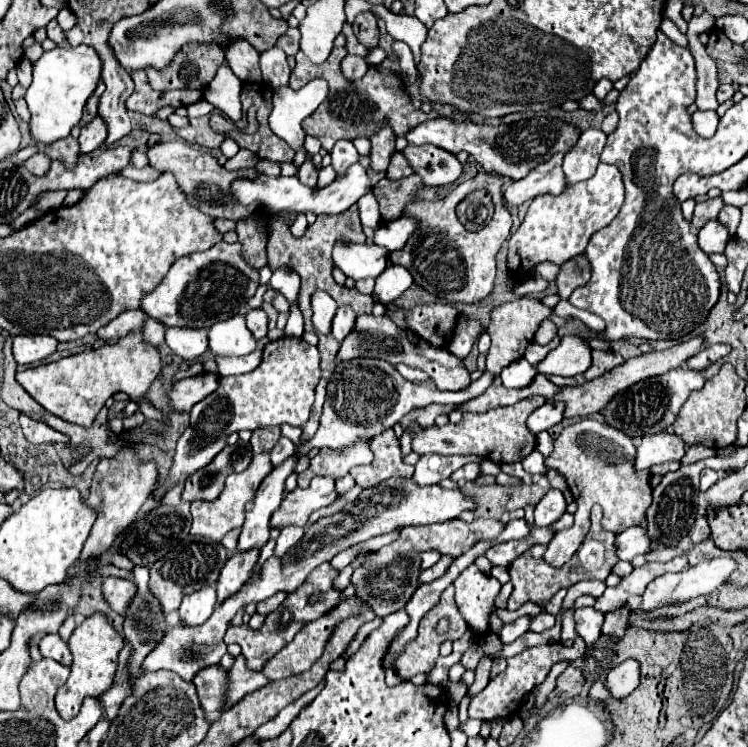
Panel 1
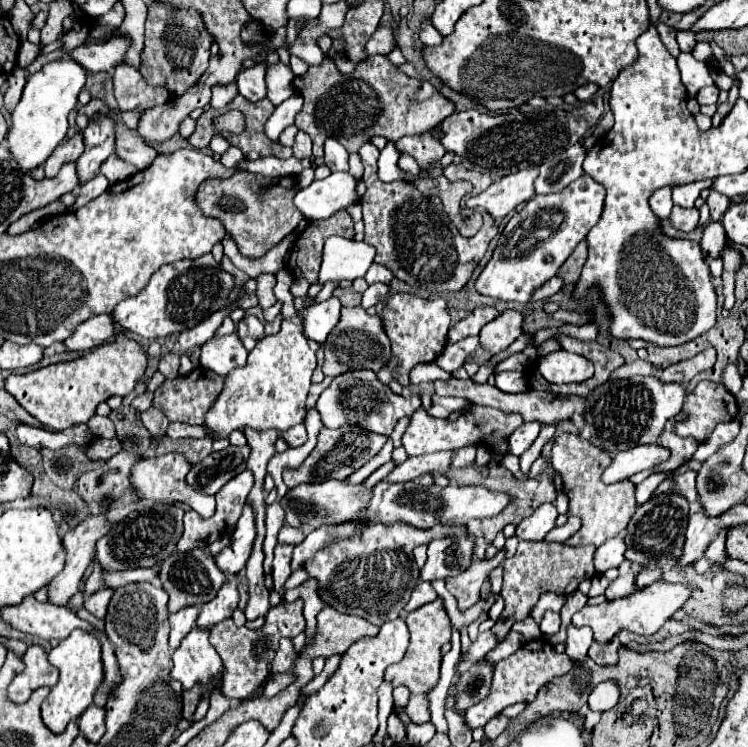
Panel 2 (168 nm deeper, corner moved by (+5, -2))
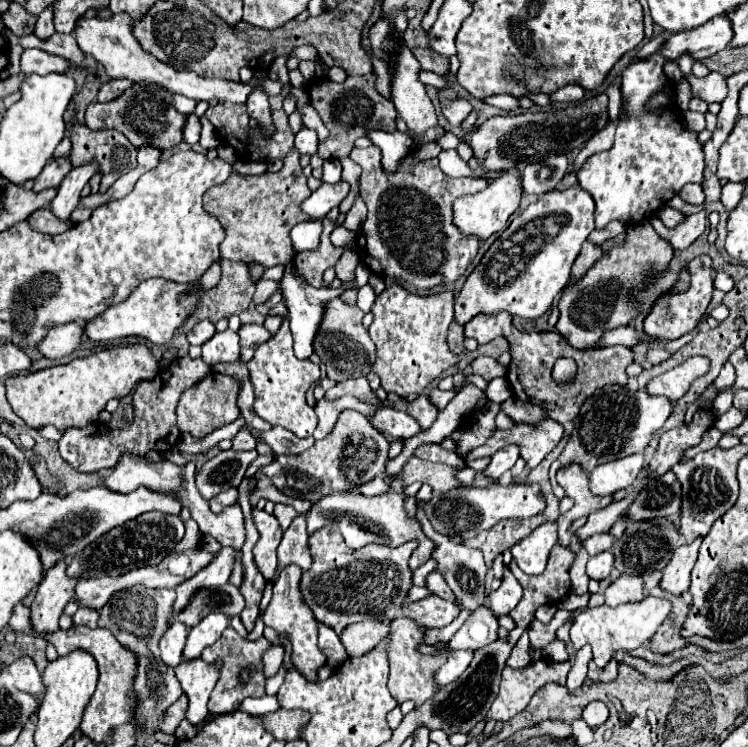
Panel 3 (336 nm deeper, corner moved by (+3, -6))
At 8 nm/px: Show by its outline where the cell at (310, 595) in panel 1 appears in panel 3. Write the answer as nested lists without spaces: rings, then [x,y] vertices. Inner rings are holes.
[[[230,626],[222,632],[220,640],[214,642],[212,646],[208,646],[204,652],[202,652],[202,660],[204,662],[216,662],[216,660],[222,660],[222,670],[220,670],[220,678],[216,682],[216,688],[210,696],[210,702],[208,702],[208,710],[210,714],[214,716],[220,716],[224,712],[234,712],[240,708],[242,700],[252,696],[252,698],[258,698],[258,696],[264,696],[264,674],[262,674],[262,654],[264,650],[268,648],[268,640],[262,636],[258,638],[256,642],[250,642],[248,638],[242,638],[238,636],[236,630],[232,630]]]

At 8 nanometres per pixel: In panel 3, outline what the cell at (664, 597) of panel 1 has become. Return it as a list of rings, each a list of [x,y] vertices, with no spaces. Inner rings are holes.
[[[652,596],[634,604],[622,604],[616,608],[610,608],[606,604],[596,608],[584,608],[570,630],[570,640],[576,650],[580,650],[584,644],[590,642],[594,650],[596,666],[604,668],[612,660],[614,652],[632,650],[648,642],[656,634],[658,626],[668,618],[668,614],[670,614],[670,602],[662,598],[652,598]]]

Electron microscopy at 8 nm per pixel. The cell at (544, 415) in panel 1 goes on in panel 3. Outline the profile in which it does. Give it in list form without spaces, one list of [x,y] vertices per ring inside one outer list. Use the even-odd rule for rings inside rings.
[[[514,444],[500,448],[500,450],[492,456],[490,464],[482,470],[482,474],[484,474],[486,478],[498,480],[504,472],[508,472],[508,470],[514,466],[514,462],[516,462],[518,456],[520,456],[520,454],[518,454],[518,446],[514,446]]]

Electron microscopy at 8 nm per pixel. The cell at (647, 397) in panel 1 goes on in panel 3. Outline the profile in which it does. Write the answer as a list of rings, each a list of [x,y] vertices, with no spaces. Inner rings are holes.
[[[614,384],[596,390],[580,408],[578,416],[574,418],[574,430],[570,432],[566,448],[550,466],[550,480],[554,486],[554,494],[558,498],[564,498],[564,490],[556,482],[556,472],[560,468],[578,464],[580,468],[590,472],[598,464],[642,452],[648,446],[652,434],[664,426],[672,408],[674,406],[670,404],[670,400],[666,400],[664,396],[650,396],[644,388],[630,392],[626,386]]]

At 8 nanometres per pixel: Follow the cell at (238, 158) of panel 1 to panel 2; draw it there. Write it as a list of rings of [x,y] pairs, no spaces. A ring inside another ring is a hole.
[[[230,146],[224,154],[222,154],[222,166],[224,168],[236,168],[238,166],[238,162],[242,162],[242,158],[244,158],[244,154],[238,150],[238,148],[234,148],[234,146]]]

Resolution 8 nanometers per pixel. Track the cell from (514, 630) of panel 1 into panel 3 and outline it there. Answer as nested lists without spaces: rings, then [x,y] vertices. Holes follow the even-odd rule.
[[[456,650],[456,652],[452,652],[448,656],[446,664],[440,670],[436,670],[436,676],[434,676],[436,686],[446,686],[446,684],[454,682],[468,668],[468,664],[472,660],[472,654],[474,654],[472,650]]]

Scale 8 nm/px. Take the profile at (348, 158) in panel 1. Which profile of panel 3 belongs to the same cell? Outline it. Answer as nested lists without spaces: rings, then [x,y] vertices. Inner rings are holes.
[[[326,160],[326,162],[324,162],[322,182],[326,182],[326,184],[336,184],[336,182],[340,182],[340,172],[342,172],[342,166],[340,166],[338,160]]]

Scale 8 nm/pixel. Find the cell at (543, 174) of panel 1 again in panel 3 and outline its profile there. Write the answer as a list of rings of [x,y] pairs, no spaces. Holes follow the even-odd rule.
[[[506,172],[494,182],[488,182],[488,188],[484,188],[482,192],[456,198],[452,202],[452,212],[454,212],[452,220],[464,236],[478,236],[478,240],[486,240],[504,228],[504,224],[508,222],[508,216],[512,216],[514,210],[520,206],[520,196],[522,196],[522,188],[516,174]]]

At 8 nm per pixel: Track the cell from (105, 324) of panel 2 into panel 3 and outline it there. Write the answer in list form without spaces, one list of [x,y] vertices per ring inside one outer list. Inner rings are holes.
[[[70,322],[70,324],[62,324],[62,326],[56,326],[56,328],[50,328],[48,334],[44,336],[44,340],[40,340],[40,344],[36,344],[36,348],[46,358],[68,356],[80,346],[82,332],[84,332],[84,324],[82,322]]]

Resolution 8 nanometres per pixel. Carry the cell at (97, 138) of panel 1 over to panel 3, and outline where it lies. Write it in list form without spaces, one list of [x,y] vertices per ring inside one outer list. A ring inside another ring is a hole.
[[[60,158],[60,160],[50,160],[44,168],[44,172],[40,172],[40,176],[34,180],[34,192],[46,190],[46,188],[56,188],[62,178],[66,176],[66,172],[70,170],[70,160],[68,158]]]

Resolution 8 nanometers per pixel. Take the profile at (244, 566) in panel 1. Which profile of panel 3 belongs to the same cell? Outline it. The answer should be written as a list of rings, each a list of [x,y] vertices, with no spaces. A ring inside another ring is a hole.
[[[208,614],[206,618],[202,618],[200,624],[196,624],[188,632],[188,640],[184,646],[184,660],[200,658],[202,650],[212,642],[216,642],[228,624],[230,624],[230,618],[224,614]]]

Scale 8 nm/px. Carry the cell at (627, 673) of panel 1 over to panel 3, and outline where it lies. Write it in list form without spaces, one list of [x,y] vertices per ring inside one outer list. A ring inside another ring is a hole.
[[[590,702],[582,712],[582,720],[590,728],[598,728],[600,724],[604,724],[606,718],[608,718],[608,708],[604,702]]]

